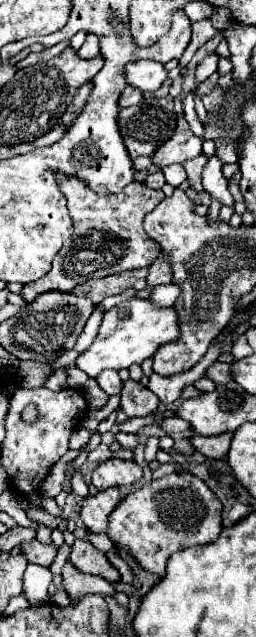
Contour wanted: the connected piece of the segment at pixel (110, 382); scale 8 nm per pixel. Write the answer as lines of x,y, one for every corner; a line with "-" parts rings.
103,371
103,373
97,377
97,381
99,381
99,385
105,389
107,395
115,395
115,393
119,393
121,387
123,387
123,381
119,379
119,375
117,375
115,371

